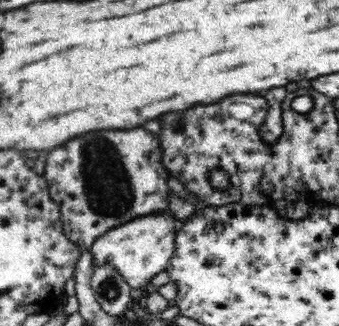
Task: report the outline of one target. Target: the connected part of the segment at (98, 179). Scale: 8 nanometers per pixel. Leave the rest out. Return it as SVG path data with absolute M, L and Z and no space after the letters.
M136 128L136 130L98 130L88 132L68 140L62 148L52 149L45 158L45 172L43 174L48 185L50 198L58 204L62 233L82 251L88 251L92 243L110 229L131 220L148 216L161 215L168 212L169 197L172 194L167 180L172 177L171 172L162 162L160 139L158 134L150 130Z

